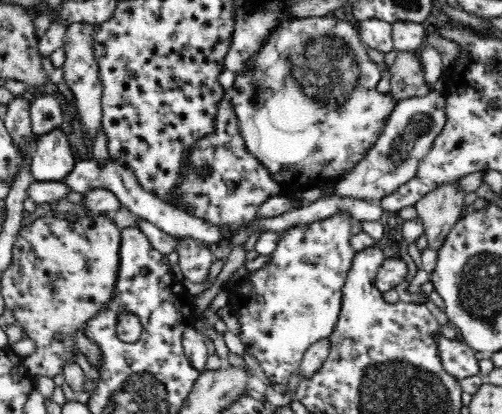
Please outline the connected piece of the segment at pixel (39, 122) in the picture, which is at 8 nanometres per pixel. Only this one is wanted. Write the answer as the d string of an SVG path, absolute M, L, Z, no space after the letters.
M38 95L29 107L32 133L43 135L60 128L64 120L60 103L55 96Z

